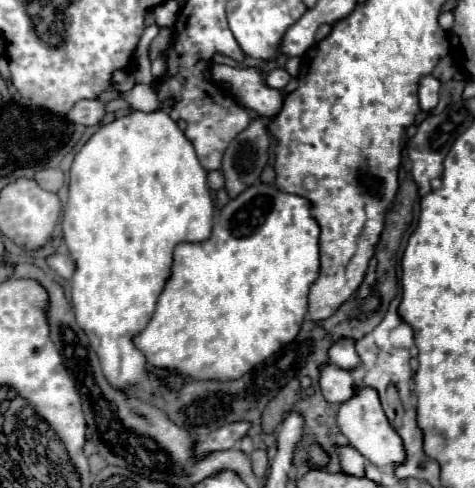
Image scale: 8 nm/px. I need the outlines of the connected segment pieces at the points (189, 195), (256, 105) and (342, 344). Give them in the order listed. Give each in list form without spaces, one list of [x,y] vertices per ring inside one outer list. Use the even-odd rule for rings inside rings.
[[[133,110],[127,116],[115,118],[113,122],[99,126],[99,130],[83,144],[83,148],[77,152],[77,156],[73,158],[73,168],[71,168],[71,176],[69,176],[69,198],[65,204],[65,212],[63,212],[63,242],[75,262],[75,272],[71,278],[71,302],[73,302],[73,310],[77,316],[79,326],[85,330],[91,348],[97,352],[103,372],[107,376],[107,380],[115,386],[115,388],[131,388],[135,386],[141,392],[159,392],[161,390],[161,380],[153,374],[147,372],[147,364],[145,364],[145,356],[133,346],[133,336],[139,334],[147,322],[153,316],[155,310],[155,302],[159,292],[163,290],[165,280],[169,278],[171,272],[171,262],[173,262],[173,248],[179,242],[203,242],[211,236],[211,228],[213,228],[213,200],[209,194],[209,186],[207,186],[207,172],[203,170],[203,166],[199,164],[199,158],[195,154],[195,148],[191,144],[191,140],[185,136],[185,132],[177,126],[175,120],[169,118],[167,112],[163,110],[155,110],[155,112],[139,112]]]
[[[211,66],[209,78],[215,82],[231,82],[233,94],[243,108],[251,108],[261,116],[275,116],[283,98],[277,90],[269,90],[261,78],[261,72],[255,68],[229,68],[229,66]]]
[[[339,338],[337,342],[333,342],[329,348],[329,360],[343,370],[355,368],[359,364],[359,356],[355,352],[355,340],[353,338]]]

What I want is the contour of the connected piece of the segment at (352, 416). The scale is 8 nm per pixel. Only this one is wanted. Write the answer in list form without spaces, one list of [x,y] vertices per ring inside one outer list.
[[[355,386],[355,394],[347,402],[341,402],[337,406],[337,424],[341,432],[349,438],[351,446],[357,448],[369,462],[373,462],[381,470],[391,472],[395,464],[399,464],[405,458],[403,442],[397,436],[397,432],[391,428],[379,404],[379,396],[371,386]]]

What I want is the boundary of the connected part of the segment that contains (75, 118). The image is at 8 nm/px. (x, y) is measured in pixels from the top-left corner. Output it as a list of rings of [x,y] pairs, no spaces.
[[[79,100],[67,114],[67,118],[75,124],[95,126],[105,114],[105,104],[99,100]]]

